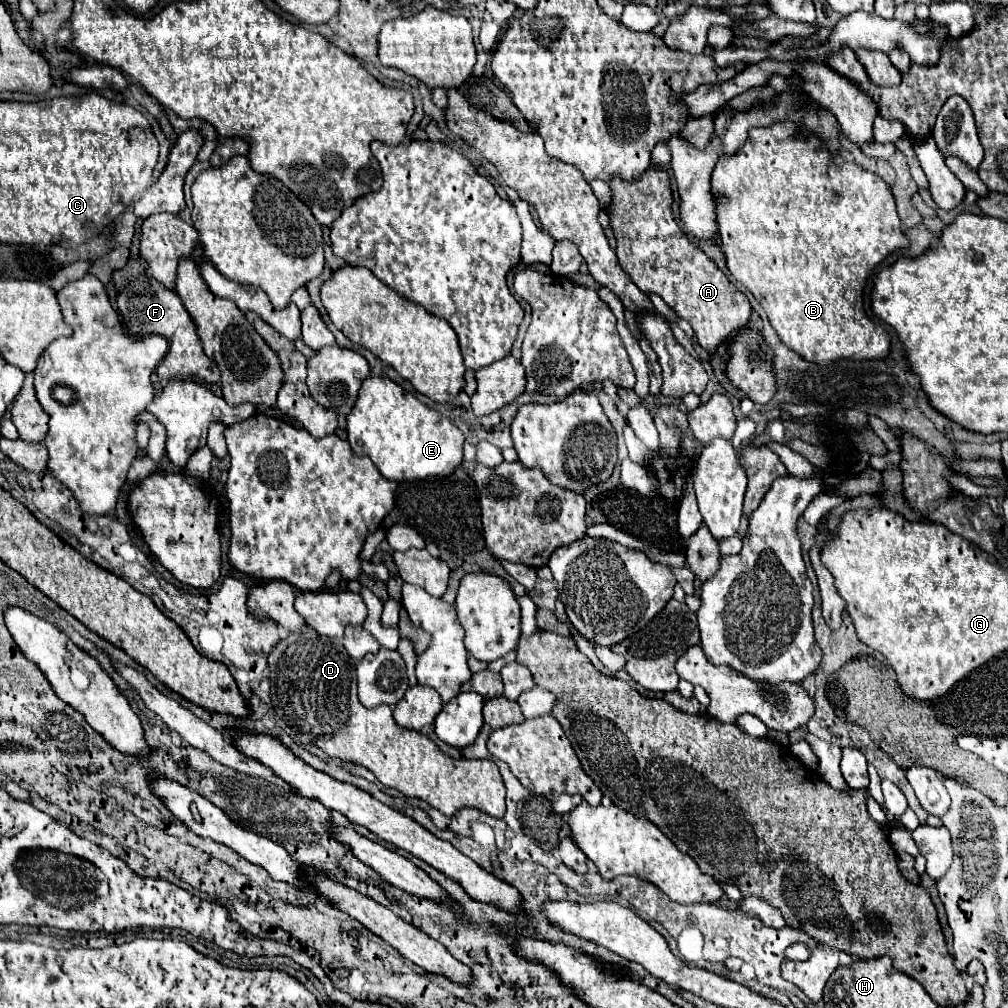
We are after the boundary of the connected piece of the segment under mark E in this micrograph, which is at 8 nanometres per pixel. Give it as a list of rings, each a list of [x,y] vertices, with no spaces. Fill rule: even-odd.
[[[386,376],[362,382],[358,400],[346,416],[346,436],[358,456],[368,456],[384,478],[396,482],[450,476],[462,464],[464,434],[458,426]]]

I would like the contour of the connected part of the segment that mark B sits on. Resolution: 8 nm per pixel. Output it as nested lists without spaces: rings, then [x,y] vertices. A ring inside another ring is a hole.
[[[780,122],[770,128],[754,128],[754,130],[750,130],[750,136],[748,136],[746,144],[742,146],[742,150],[730,158],[722,158],[722,162],[718,162],[712,172],[712,190],[714,190],[714,194],[722,196],[720,206],[718,206],[718,234],[720,234],[720,246],[726,254],[728,268],[730,268],[732,276],[740,284],[744,284],[754,294],[754,298],[760,302],[760,306],[764,308],[764,312],[766,312],[772,328],[780,336],[780,340],[790,350],[794,350],[798,356],[802,356],[806,362],[816,362],[820,366],[826,366],[826,364],[838,362],[838,360],[886,358],[890,354],[890,338],[888,338],[888,334],[876,332],[874,322],[866,316],[866,312],[862,308],[862,296],[864,296],[864,286],[866,286],[868,274],[886,256],[908,246],[908,238],[904,236],[904,232],[900,228],[900,218],[896,214],[890,186],[878,174],[872,174],[872,172],[856,166],[854,162],[844,160],[842,156],[830,158],[828,150],[820,148],[820,142],[814,136],[810,136],[808,140],[794,140],[796,130],[798,128],[794,128],[792,122]]]

